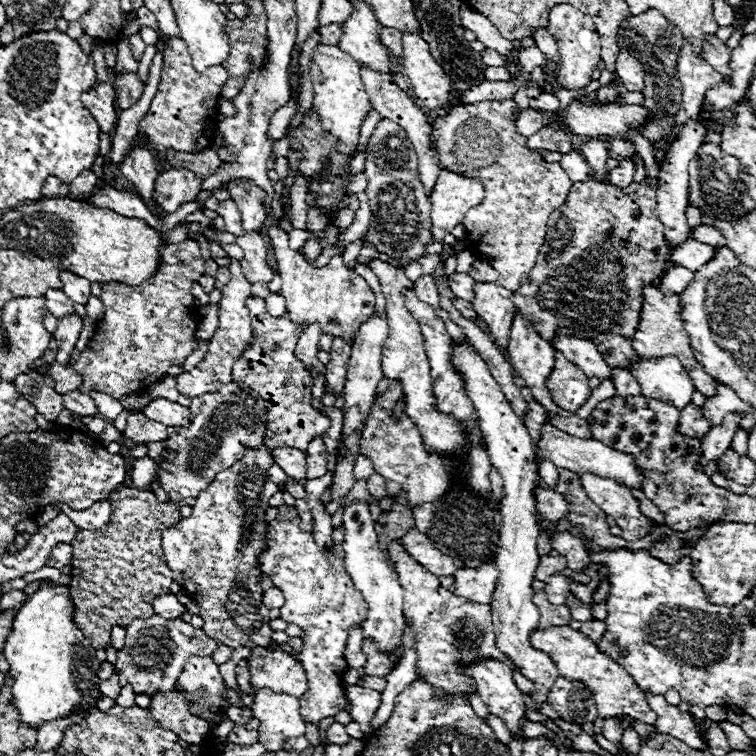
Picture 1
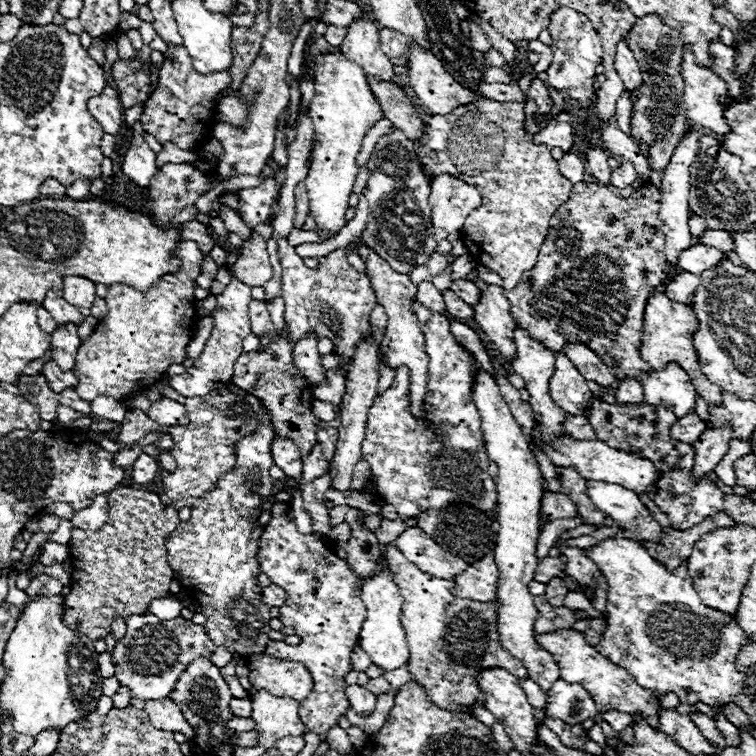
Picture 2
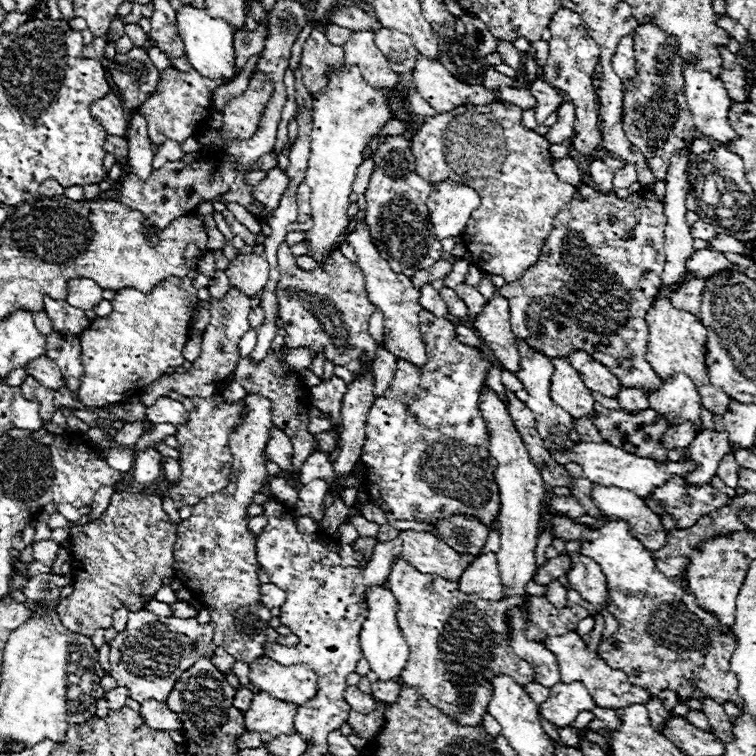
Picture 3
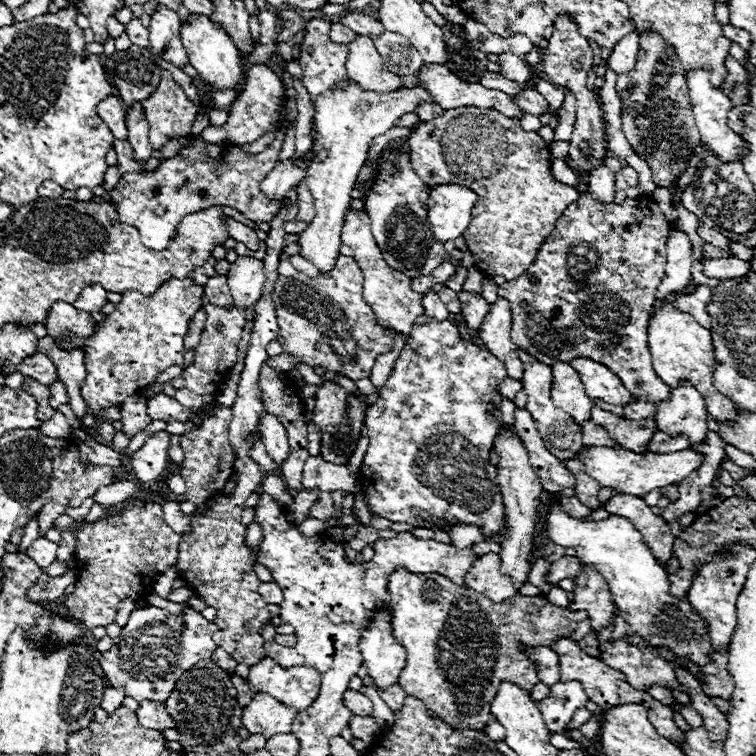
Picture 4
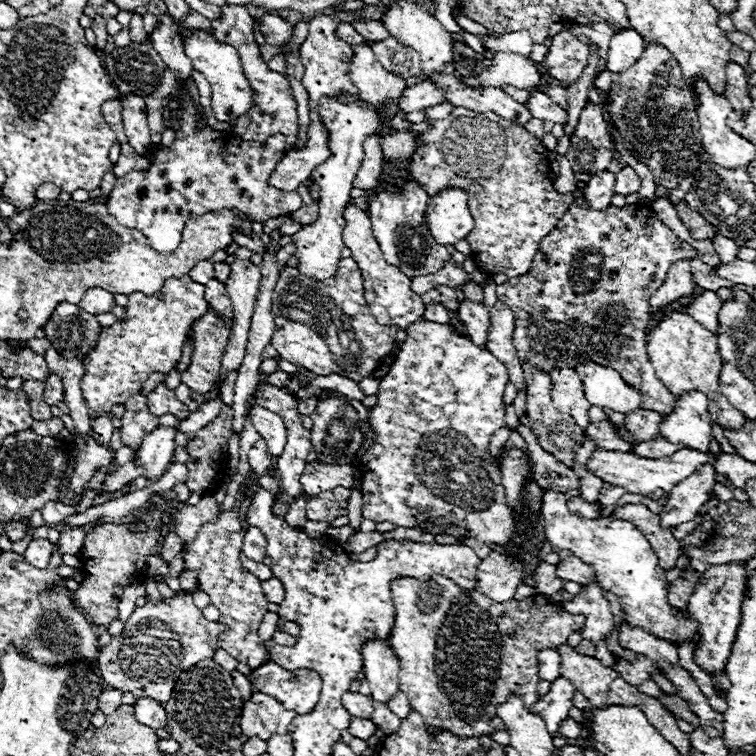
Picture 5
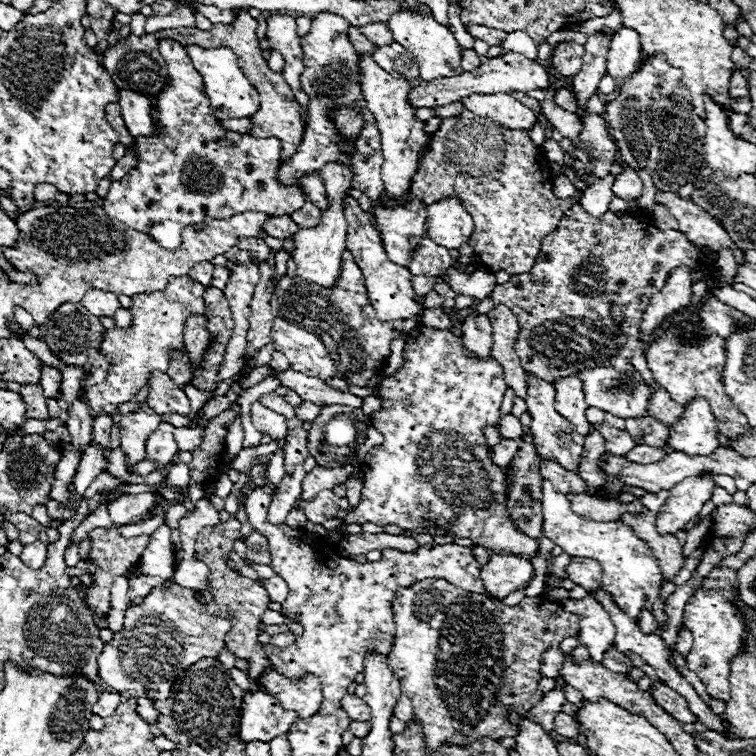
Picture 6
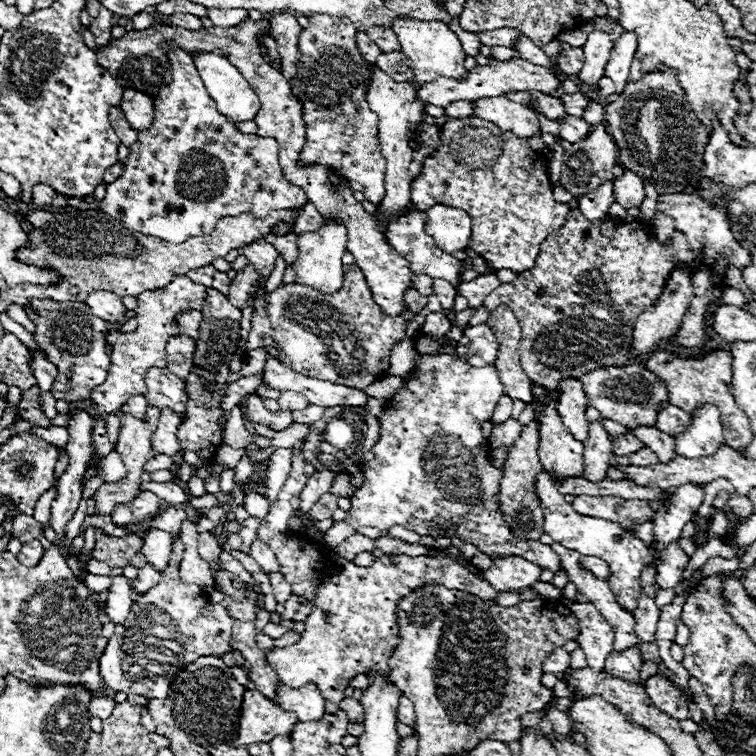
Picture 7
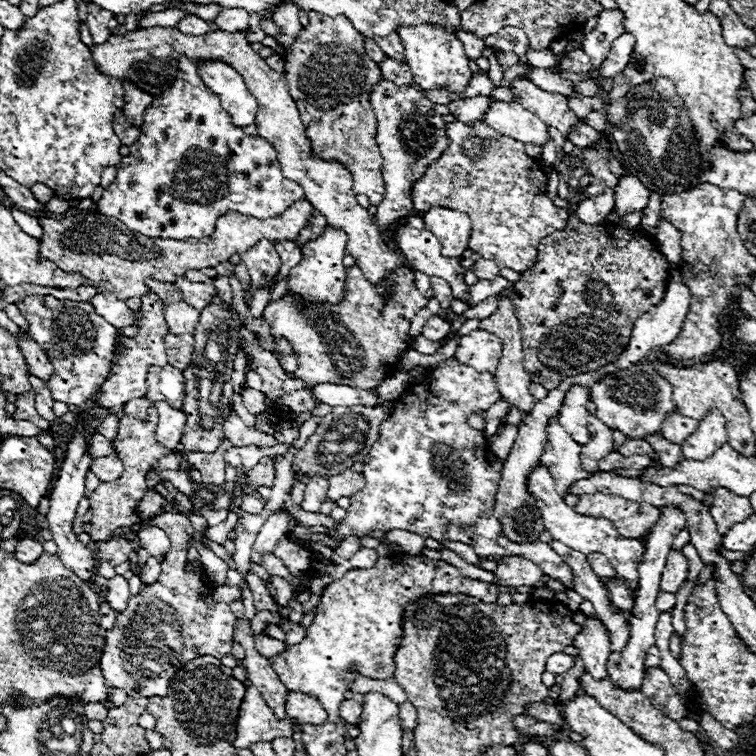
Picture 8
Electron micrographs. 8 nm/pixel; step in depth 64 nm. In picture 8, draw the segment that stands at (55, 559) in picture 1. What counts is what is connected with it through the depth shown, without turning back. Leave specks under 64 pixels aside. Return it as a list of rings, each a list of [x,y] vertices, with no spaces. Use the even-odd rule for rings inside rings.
[[[34,538],[18,540],[18,548],[14,552],[14,556],[16,556],[18,562],[32,564],[36,558],[40,558],[40,554],[44,554],[44,550],[42,550],[42,544],[38,540],[34,540]]]

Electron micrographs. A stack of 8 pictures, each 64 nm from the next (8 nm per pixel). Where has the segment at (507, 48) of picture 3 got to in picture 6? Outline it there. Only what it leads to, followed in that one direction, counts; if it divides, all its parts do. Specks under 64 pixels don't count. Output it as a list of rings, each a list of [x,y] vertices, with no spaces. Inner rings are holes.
[[[508,52],[492,58],[488,64],[482,64],[474,72],[464,72],[464,74],[458,74],[456,78],[436,78],[432,82],[420,82],[408,92],[408,100],[414,108],[436,108],[436,106],[452,104],[462,96],[470,96],[470,94],[494,94],[494,92],[512,92],[512,90],[528,92],[538,88],[540,90],[548,88],[548,72],[538,62],[522,54]]]

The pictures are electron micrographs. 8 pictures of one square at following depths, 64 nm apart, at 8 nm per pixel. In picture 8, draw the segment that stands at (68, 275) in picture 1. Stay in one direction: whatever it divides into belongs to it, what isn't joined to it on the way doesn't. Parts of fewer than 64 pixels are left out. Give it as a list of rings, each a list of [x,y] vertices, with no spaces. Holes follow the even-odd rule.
[[[102,292],[102,294],[96,294],[88,300],[96,314],[100,314],[106,322],[112,322],[112,326],[116,328],[124,328],[124,326],[132,326],[134,324],[134,312],[124,304],[124,300],[118,300],[116,296],[108,294],[108,292]]]

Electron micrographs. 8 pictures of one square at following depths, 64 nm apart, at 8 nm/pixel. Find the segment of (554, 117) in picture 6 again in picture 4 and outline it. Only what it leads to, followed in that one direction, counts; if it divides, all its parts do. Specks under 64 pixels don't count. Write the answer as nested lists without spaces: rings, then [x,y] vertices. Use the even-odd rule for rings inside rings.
[[[530,88],[528,90],[522,90],[516,96],[512,96],[512,102],[516,102],[516,106],[520,106],[520,110],[530,112],[534,116],[540,116],[548,108],[546,100],[536,90],[530,90]]]

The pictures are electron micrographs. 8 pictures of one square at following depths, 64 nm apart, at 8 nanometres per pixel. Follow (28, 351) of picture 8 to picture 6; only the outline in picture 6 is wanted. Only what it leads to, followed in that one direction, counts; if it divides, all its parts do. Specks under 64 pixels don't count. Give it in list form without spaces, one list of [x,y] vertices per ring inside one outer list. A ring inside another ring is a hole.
[[[42,366],[42,378],[40,378],[40,386],[44,390],[46,398],[60,398],[60,372],[50,368],[50,366]]]

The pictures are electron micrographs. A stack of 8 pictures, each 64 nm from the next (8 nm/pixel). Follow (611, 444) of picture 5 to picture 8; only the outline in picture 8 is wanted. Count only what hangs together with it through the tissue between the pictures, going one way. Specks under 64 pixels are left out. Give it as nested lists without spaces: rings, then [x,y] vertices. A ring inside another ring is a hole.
[[[626,438],[622,446],[618,446],[616,450],[618,454],[624,454],[624,456],[632,456],[632,454],[650,454],[654,458],[654,464],[652,466],[660,466],[660,460],[656,456],[656,452],[652,450],[652,446],[644,440],[632,440],[632,438]]]

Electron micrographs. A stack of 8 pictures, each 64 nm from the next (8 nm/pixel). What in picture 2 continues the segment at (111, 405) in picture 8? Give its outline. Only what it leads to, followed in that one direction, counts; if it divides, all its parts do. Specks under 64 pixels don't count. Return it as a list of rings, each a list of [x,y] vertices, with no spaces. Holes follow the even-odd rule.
[[[184,272],[158,278],[146,292],[124,284],[108,286],[108,294],[104,298],[108,304],[108,314],[94,326],[92,336],[78,348],[76,354],[76,376],[80,380],[76,392],[80,398],[88,402],[92,402],[96,396],[112,396],[116,400],[122,400],[132,392],[140,392],[152,386],[164,376],[170,364],[182,364],[194,328],[194,286],[194,280],[190,280]]]

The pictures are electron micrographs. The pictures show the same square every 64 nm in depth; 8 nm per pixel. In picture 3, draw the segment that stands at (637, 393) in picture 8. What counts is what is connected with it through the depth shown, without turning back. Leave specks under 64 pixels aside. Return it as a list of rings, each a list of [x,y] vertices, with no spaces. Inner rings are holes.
[[[574,350],[568,360],[572,362],[572,366],[576,366],[578,374],[584,378],[584,384],[590,388],[590,390],[596,390],[596,392],[602,392],[604,396],[612,396],[616,398],[622,384],[616,380],[614,374],[610,374],[610,370],[596,362],[588,352],[584,350]]]

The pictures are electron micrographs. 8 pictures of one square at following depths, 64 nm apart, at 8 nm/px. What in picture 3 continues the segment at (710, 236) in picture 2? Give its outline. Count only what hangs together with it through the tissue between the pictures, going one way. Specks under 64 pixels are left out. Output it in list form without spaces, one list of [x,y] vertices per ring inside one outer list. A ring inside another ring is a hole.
[[[718,234],[712,240],[708,240],[708,244],[720,252],[736,252],[736,254],[744,254],[744,246],[740,240],[728,236],[728,234]]]

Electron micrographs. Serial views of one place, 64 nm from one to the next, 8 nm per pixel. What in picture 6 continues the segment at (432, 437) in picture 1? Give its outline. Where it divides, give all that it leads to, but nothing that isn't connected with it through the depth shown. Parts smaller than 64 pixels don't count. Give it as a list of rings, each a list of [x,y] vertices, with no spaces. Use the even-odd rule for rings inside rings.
[[[346,196],[344,216],[347,222],[346,250],[352,252],[354,262],[360,266],[364,274],[364,280],[366,280],[364,284],[368,290],[368,298],[376,310],[376,318],[382,318],[386,322],[386,320],[406,320],[406,318],[414,318],[422,314],[424,308],[418,302],[414,302],[416,294],[412,290],[412,274],[408,272],[408,268],[398,266],[386,258],[380,234],[374,228],[370,212],[364,212],[354,198]]]

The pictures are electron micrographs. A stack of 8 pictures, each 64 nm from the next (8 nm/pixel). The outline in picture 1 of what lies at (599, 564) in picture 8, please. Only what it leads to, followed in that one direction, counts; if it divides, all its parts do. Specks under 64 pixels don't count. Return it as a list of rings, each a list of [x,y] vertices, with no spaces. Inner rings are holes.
[[[540,556],[536,580],[546,580],[548,576],[562,572],[564,568],[566,568],[566,560],[562,556]]]

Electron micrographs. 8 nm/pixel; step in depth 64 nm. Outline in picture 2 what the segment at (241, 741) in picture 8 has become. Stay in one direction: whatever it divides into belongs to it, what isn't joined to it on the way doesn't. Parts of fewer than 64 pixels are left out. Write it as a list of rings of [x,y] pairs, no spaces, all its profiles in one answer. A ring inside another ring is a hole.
[[[258,690],[252,696],[252,720],[256,722],[258,742],[266,750],[274,748],[276,740],[284,736],[304,734],[298,716],[298,702],[294,698],[272,696],[268,690]]]

